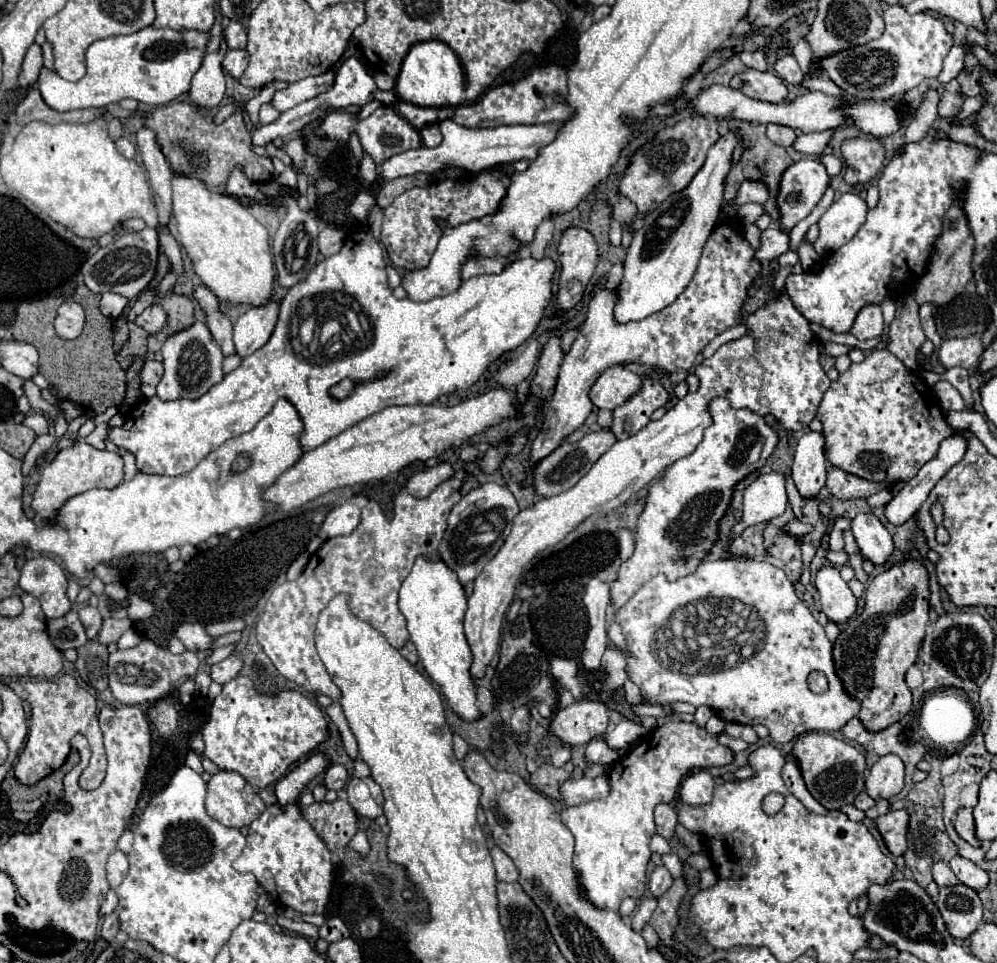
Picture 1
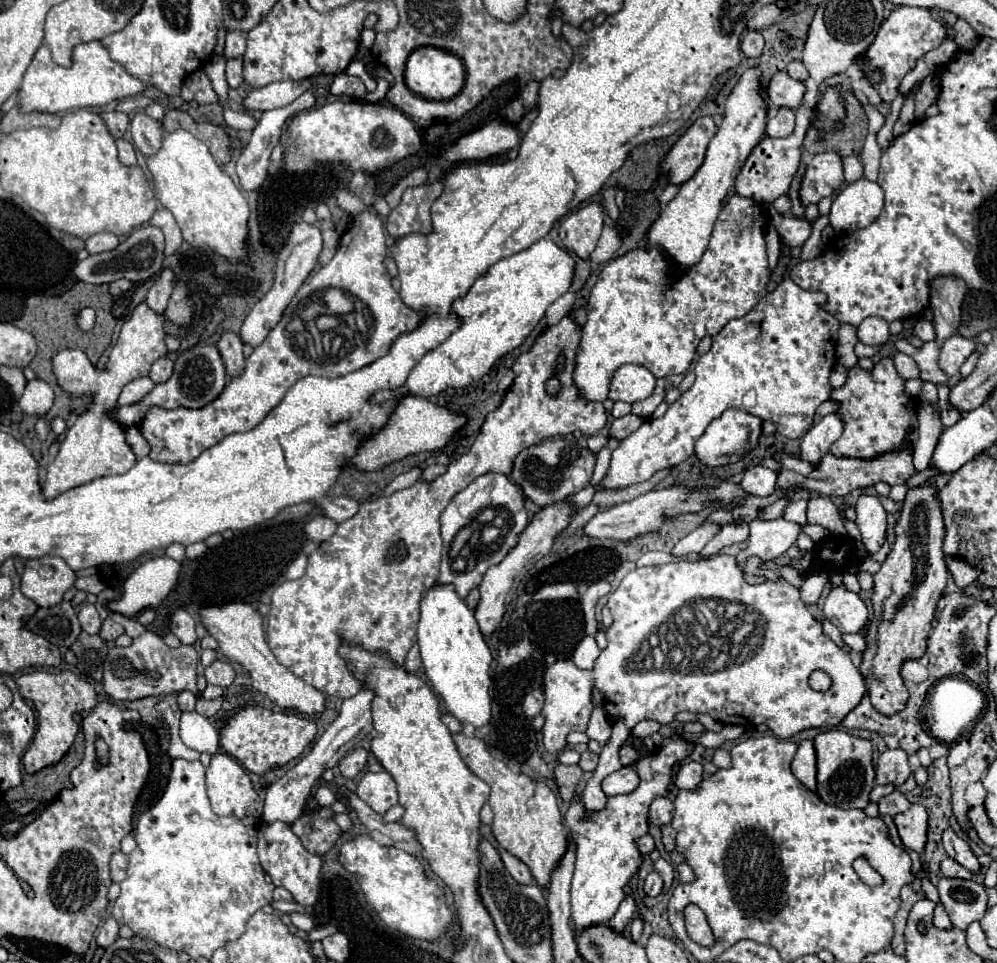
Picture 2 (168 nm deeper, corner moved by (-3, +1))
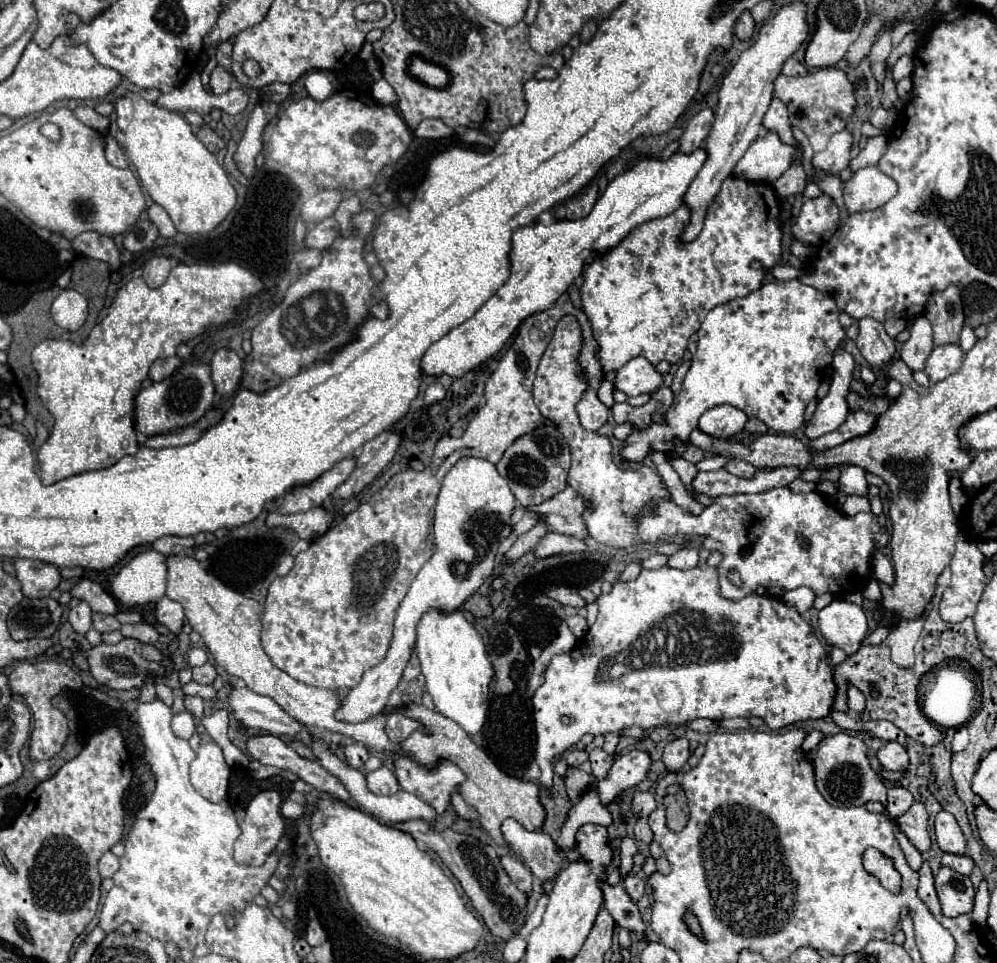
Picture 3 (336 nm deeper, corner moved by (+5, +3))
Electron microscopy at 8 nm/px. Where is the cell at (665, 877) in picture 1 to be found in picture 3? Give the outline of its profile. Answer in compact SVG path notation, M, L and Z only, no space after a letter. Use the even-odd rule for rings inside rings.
M628 873L628 875L622 879L622 887L626 889L626 893L628 893L634 901L638 901L638 899L646 893L646 881L644 881L642 877L634 875L634 873Z

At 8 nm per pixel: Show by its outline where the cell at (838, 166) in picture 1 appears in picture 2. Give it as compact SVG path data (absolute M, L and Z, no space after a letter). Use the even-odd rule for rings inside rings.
M844 157L842 165L844 165L846 183L854 183L862 177L862 163L858 161L858 157Z

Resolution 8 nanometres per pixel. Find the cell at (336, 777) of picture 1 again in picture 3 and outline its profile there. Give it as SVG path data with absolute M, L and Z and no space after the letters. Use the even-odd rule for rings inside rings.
M352 743L346 747L346 763L352 765L354 769L362 769L364 761L370 757L368 749L362 743Z

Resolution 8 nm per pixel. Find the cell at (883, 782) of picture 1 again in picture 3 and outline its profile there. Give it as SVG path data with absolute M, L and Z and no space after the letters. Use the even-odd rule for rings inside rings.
M896 741L886 743L886 745L878 751L878 761L882 763L884 769L890 769L890 771L904 771L904 769L910 765L906 747L900 745L900 743L896 743Z

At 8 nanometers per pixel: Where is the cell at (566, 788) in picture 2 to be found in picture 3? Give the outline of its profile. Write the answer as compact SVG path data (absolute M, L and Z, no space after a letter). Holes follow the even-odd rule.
M570 767L566 777L564 777L564 783L566 783L566 791L568 791L568 797L572 801L578 801L580 795L584 795L588 791L590 785L596 783L596 779L592 777L592 773L584 773L576 767Z

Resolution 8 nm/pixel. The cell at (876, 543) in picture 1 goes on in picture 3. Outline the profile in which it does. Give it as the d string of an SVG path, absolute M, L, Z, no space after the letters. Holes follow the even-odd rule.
M846 465L840 471L838 489L846 495L868 495L868 483L864 477L864 469L858 465Z

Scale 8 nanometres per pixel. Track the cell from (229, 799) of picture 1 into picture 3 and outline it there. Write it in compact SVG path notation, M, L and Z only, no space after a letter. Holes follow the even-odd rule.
M202 743L196 751L196 759L190 765L190 779L194 789L206 799L218 803L226 799L230 767L224 761L222 749L214 743Z

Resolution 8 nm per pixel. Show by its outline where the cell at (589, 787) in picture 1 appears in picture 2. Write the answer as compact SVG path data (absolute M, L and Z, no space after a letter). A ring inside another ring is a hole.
M628 765L628 767L620 767L612 775L608 775L602 783L602 791L608 797L624 795L624 793L630 793L636 785L638 785L638 775L634 771L634 765Z

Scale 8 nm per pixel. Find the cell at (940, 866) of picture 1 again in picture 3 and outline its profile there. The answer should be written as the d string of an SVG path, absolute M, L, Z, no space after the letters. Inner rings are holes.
M946 853L942 857L942 865L962 873L962 875L970 875L972 873L972 867L974 867L974 861L968 857L968 855L952 855L952 853Z

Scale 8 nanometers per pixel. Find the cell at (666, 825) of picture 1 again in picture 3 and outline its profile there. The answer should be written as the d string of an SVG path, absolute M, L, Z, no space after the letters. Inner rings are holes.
M634 791L632 795L632 813L638 817L648 817L656 809L654 795L648 791Z

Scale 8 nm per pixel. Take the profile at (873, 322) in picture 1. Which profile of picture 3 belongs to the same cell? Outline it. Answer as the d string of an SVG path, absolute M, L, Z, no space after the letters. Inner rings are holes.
M864 317L858 323L860 323L860 333L856 337L856 345L860 353L872 367L878 367L878 369L886 367L896 353L894 339L888 337L882 323L872 317Z

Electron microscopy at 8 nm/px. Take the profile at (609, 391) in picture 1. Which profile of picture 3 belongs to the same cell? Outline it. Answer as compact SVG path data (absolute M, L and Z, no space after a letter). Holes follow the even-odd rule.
M634 357L622 369L616 371L614 387L624 391L628 397L636 397L642 393L656 391L662 385L662 381L664 377L646 357Z

